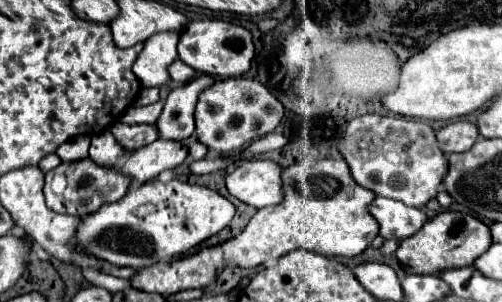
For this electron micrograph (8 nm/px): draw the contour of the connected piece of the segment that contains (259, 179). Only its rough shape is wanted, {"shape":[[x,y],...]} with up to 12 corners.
{"shape":[[243,160],[227,174],[227,192],[265,208],[283,200],[283,168]]}

